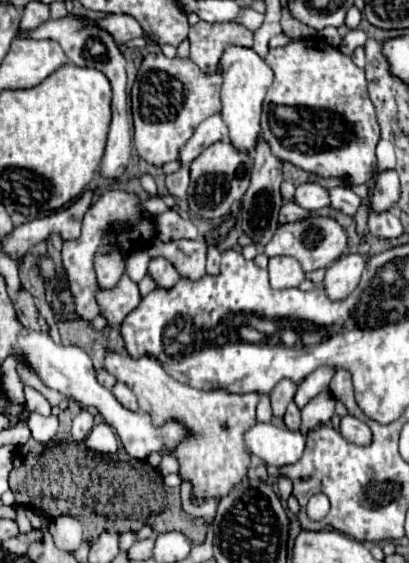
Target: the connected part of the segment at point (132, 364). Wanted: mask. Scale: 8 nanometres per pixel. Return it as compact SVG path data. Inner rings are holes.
M107 353L105 357L105 369L121 383L127 383L127 387L131 387L131 391L135 393L137 401L139 401L139 411L147 411L151 415L151 419L155 419L155 425L159 427L159 423L167 423L167 421L175 421L179 425L183 425L189 433L189 437L185 437L179 447L175 447L175 451L163 451L173 455L179 461L179 477L181 479L189 479L193 485L193 501L195 503L203 503L205 499L221 499L223 495L227 495L227 491L231 491L231 487L235 487L235 483L241 483L241 479L247 475L249 465L251 465L251 455L245 449L243 443L243 435L245 431L249 431L257 419L255 419L255 405L259 401L259 393L247 393L247 395L235 395L235 393L227 393L227 391L199 391L193 389L189 385L179 383L177 379L173 379L171 375L167 375L161 369L161 363L153 357L141 357L141 359L133 359L127 353Z

